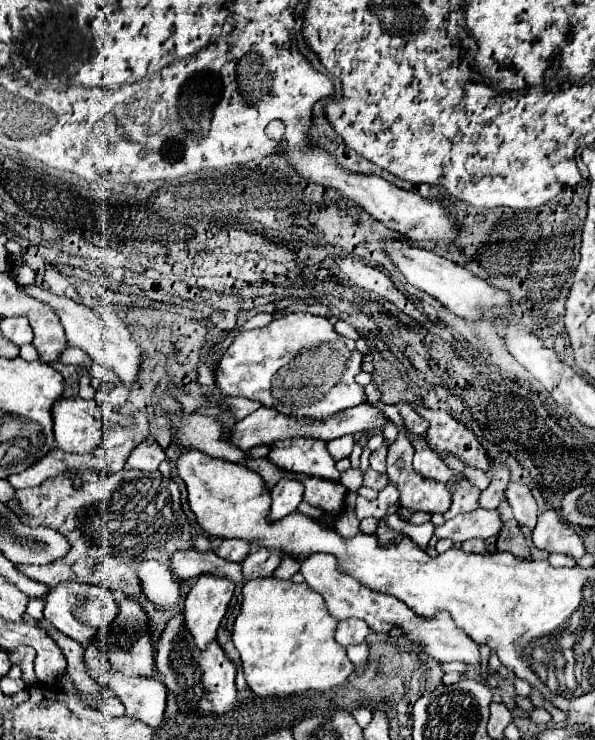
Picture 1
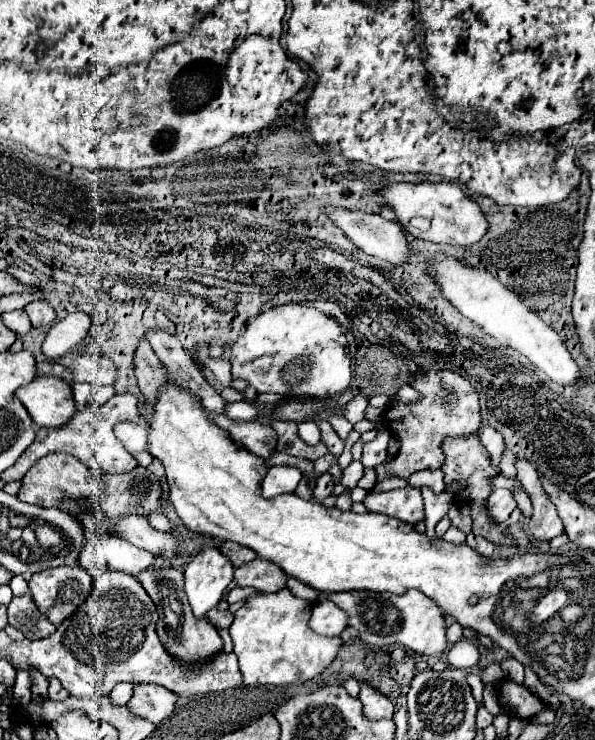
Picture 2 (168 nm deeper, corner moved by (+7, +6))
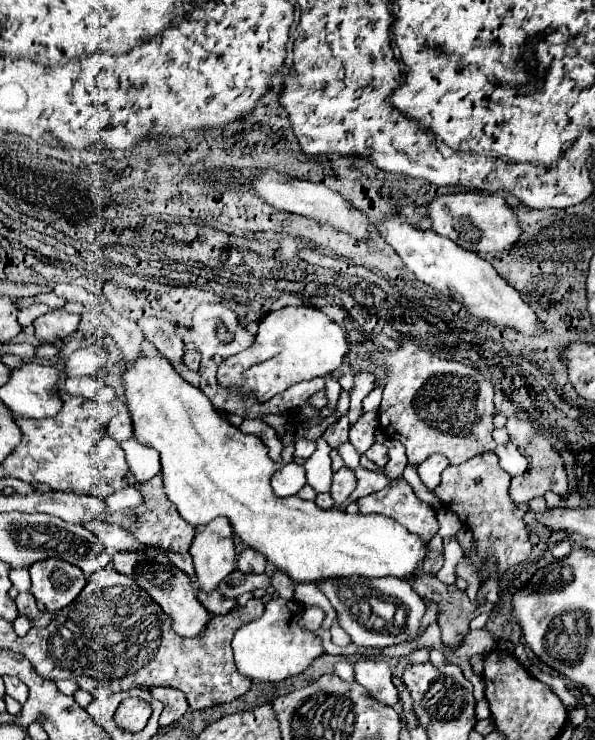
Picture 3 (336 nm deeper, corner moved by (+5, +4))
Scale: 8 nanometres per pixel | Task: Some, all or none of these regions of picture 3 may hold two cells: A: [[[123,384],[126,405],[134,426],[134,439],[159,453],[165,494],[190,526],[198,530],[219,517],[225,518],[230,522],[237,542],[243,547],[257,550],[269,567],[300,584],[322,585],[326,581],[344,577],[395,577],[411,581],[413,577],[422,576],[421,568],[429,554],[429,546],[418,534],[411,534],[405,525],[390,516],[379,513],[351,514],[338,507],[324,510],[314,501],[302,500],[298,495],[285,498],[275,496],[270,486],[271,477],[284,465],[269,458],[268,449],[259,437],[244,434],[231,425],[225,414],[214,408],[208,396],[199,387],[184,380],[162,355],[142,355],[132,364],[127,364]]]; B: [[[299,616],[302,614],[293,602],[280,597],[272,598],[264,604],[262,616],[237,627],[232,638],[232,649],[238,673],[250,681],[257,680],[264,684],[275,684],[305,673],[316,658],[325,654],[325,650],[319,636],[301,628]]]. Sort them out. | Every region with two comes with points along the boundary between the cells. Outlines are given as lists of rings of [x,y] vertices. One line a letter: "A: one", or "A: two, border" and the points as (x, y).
A: one
B: one

